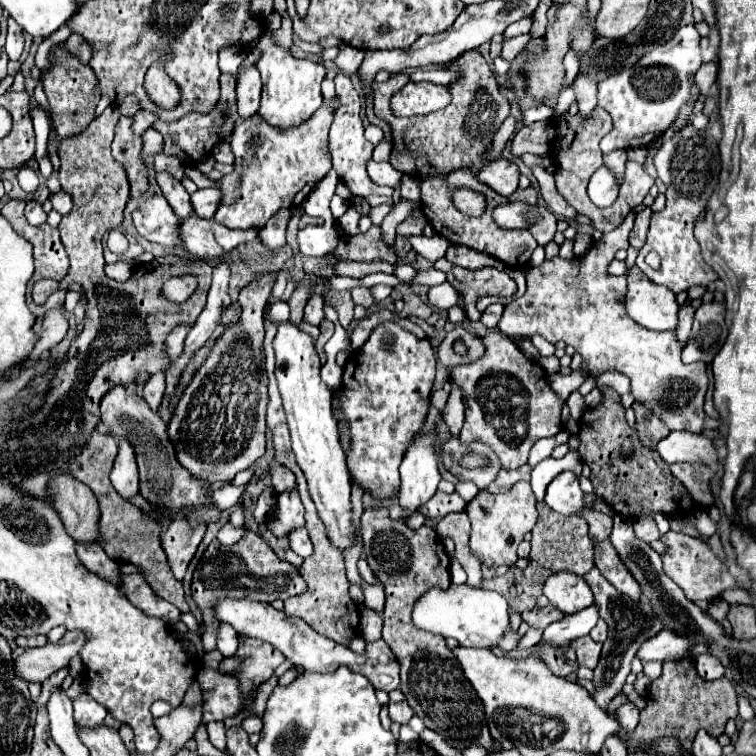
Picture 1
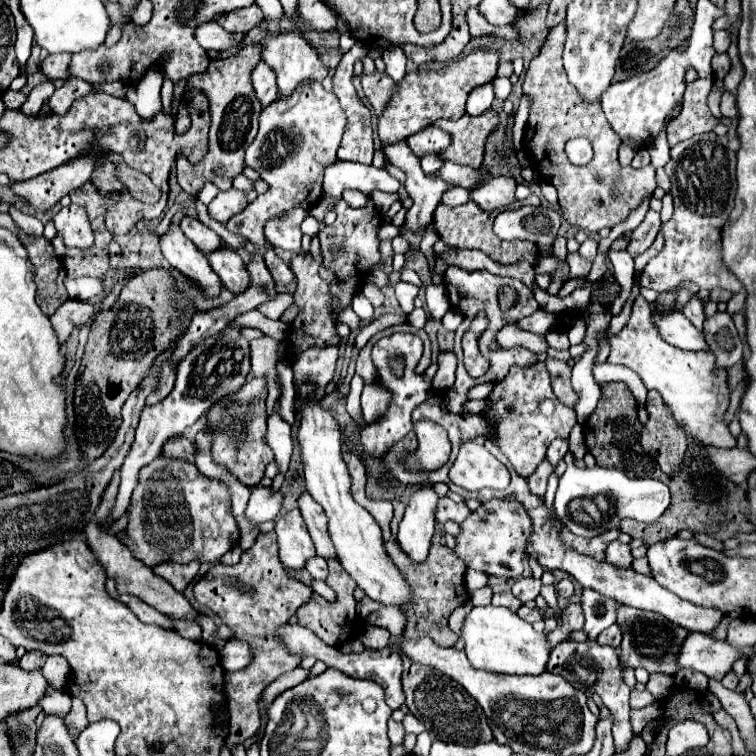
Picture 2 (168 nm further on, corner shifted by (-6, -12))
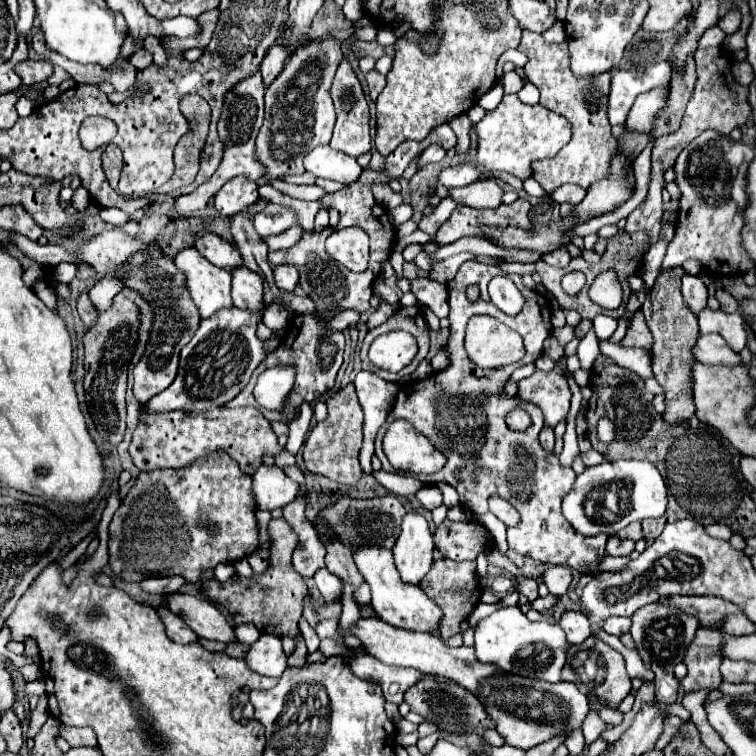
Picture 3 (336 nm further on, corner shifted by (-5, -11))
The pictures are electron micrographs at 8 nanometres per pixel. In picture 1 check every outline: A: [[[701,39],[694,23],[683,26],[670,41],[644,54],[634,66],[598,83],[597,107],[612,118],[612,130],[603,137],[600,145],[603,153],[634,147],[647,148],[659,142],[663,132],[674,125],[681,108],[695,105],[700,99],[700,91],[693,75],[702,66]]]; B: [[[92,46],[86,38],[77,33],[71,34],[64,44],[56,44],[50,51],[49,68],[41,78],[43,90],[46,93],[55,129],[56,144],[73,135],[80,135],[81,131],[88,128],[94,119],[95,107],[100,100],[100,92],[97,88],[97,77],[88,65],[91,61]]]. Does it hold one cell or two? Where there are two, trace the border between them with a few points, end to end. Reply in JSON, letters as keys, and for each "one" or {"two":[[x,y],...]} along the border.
{"A":"one","B":{"two":[[63,44],[73,56],[87,65]]}}

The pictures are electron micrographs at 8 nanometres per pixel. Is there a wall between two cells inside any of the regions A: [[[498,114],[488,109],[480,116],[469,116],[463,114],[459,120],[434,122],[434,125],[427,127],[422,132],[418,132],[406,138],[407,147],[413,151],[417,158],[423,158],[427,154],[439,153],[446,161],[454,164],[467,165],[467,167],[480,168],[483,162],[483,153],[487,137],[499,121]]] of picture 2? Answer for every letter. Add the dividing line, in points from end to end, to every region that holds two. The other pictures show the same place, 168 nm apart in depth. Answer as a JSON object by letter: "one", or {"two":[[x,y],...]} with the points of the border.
{"A":{"two":[[434,125],[445,130],[451,137],[449,145],[439,153]]}}

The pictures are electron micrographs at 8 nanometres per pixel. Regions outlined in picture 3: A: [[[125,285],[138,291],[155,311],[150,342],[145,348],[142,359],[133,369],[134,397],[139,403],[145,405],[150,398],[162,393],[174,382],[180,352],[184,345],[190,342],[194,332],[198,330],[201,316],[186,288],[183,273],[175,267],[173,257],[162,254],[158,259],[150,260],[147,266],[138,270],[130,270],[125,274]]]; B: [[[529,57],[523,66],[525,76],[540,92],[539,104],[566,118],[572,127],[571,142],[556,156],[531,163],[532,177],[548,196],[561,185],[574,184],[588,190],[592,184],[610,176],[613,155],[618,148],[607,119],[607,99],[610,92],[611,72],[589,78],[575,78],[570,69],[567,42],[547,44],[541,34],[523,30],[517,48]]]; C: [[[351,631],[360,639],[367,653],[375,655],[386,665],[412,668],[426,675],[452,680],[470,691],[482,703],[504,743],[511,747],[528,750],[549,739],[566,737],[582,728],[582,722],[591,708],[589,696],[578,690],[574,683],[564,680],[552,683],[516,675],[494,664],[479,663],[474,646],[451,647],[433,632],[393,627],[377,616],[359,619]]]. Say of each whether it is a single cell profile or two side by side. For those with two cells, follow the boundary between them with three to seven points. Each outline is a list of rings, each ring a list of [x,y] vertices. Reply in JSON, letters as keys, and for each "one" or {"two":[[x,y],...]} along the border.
{"A":"one","B":"one","C":"one"}

